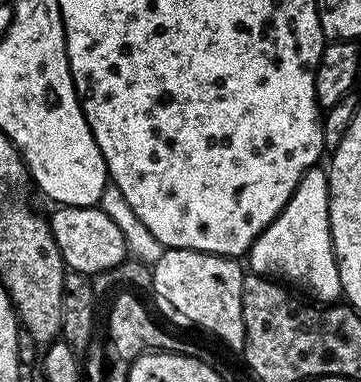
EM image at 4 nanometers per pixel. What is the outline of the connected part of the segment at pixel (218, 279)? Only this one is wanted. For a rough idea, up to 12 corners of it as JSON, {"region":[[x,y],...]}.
{"region":[[170,247],[151,291],[231,350],[245,346],[243,267]]}

